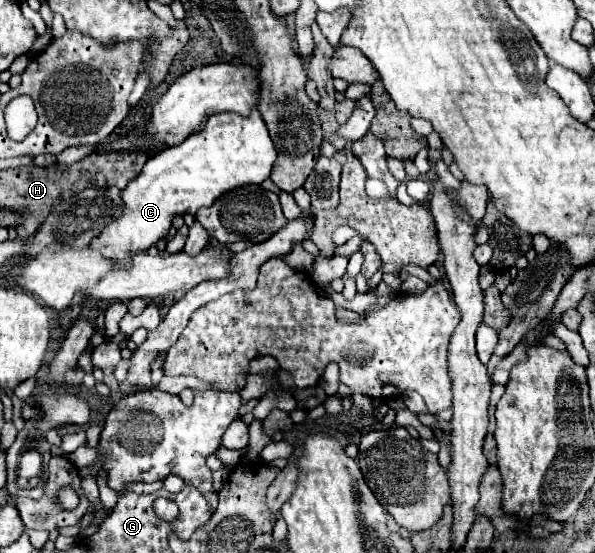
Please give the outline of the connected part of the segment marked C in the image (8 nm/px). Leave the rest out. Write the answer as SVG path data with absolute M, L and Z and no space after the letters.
M256 108L250 116L240 116L236 112L214 114L200 132L194 132L182 144L164 148L148 158L142 172L122 190L122 216L108 224L98 238L92 238L90 246L98 248L98 252L102 252L106 260L118 264L118 268L130 268L130 256L134 256L134 252L146 252L164 238L174 216L194 216L198 208L208 208L230 188L260 184L270 176L274 160L274 142Z

